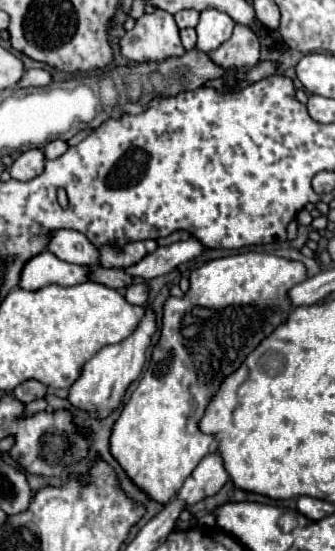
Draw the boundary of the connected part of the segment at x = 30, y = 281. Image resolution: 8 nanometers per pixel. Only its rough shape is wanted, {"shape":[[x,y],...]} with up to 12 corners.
{"shape":[[45,251],[25,265],[19,285],[37,291],[51,283],[87,281],[87,267]]}

